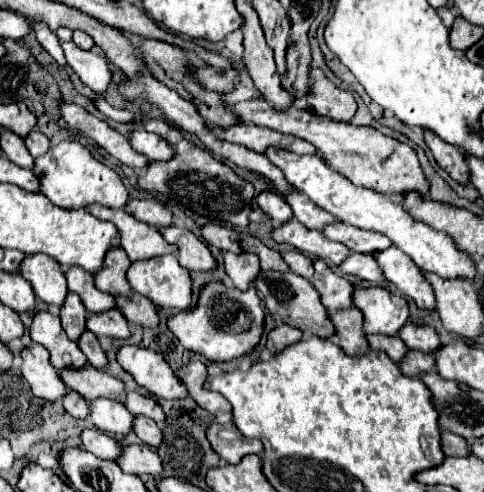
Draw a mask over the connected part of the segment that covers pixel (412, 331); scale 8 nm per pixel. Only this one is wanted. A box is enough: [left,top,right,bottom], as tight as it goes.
[398,324,440,352]

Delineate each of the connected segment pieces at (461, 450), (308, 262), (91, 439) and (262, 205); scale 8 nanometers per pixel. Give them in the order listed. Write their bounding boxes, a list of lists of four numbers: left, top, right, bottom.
[[442,432,468,458],[282,250,314,280],[80,428,122,460],[256,190,292,222]]

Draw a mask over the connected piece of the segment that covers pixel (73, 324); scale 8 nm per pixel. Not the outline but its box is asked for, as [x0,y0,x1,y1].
[60,292,88,342]

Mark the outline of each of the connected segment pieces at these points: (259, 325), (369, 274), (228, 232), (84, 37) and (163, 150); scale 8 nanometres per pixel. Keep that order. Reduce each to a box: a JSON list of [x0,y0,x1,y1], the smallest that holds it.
[[168,282,264,362],[340,254,384,282],[202,226,242,252],[72,30,94,50],[126,130,174,160]]

